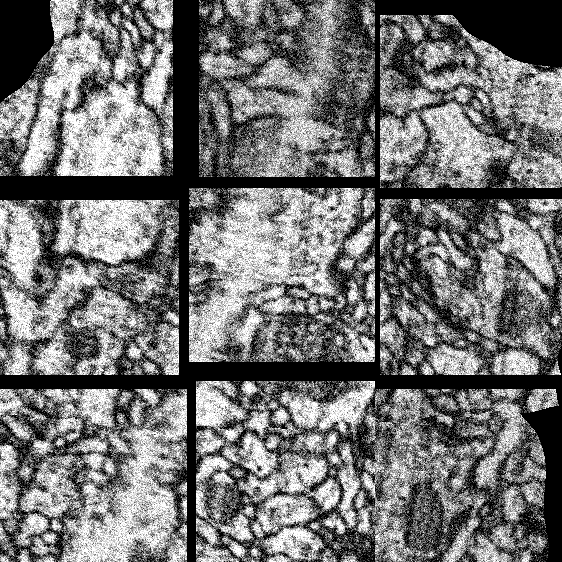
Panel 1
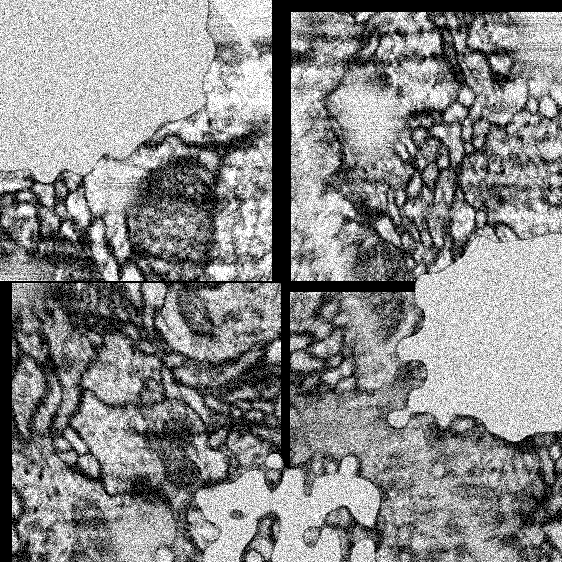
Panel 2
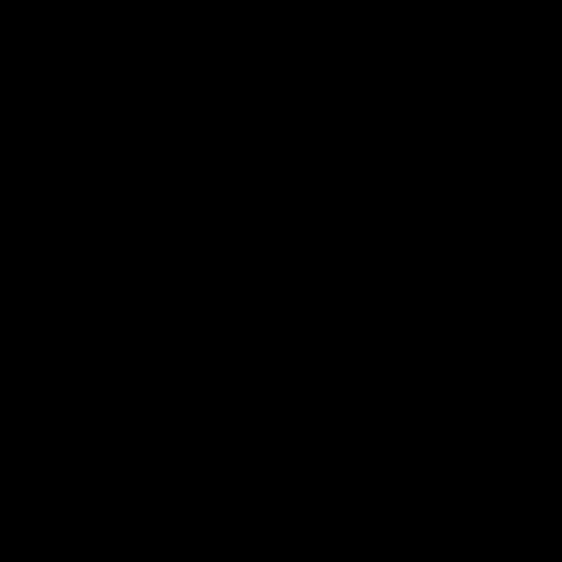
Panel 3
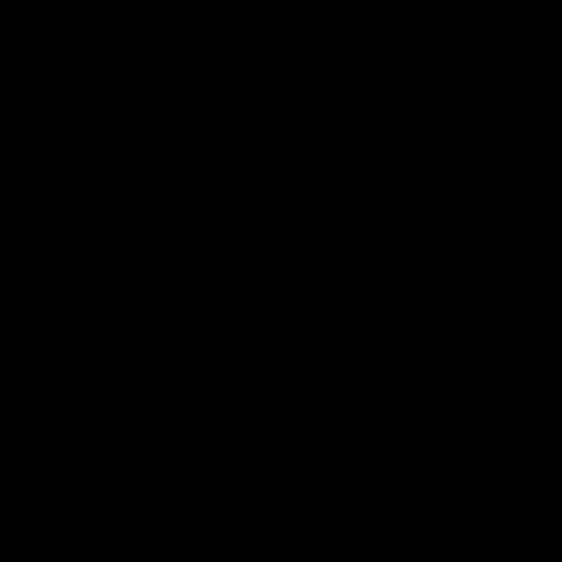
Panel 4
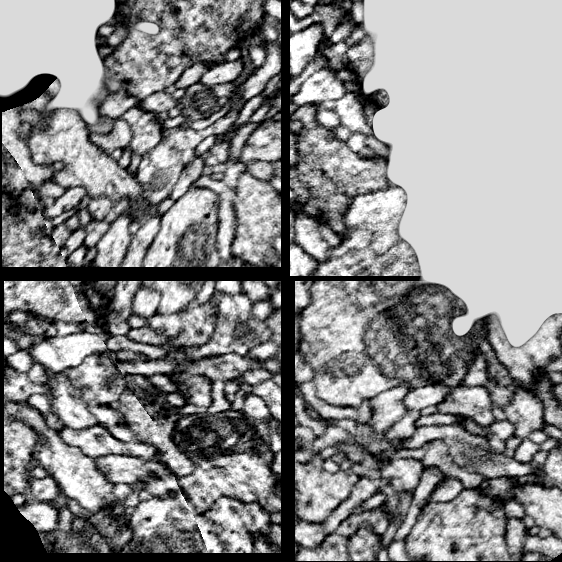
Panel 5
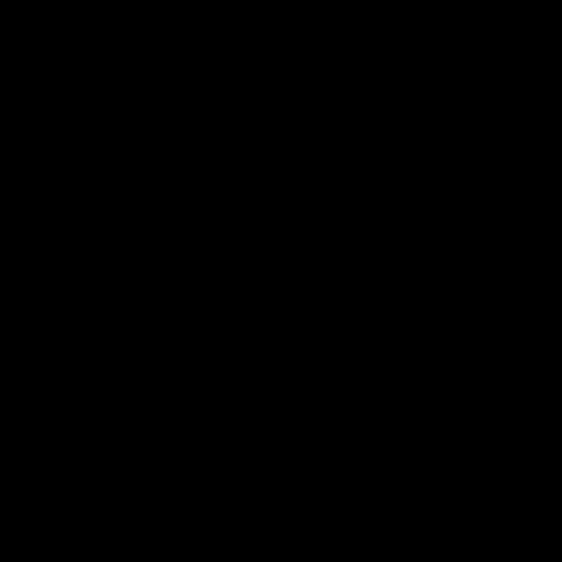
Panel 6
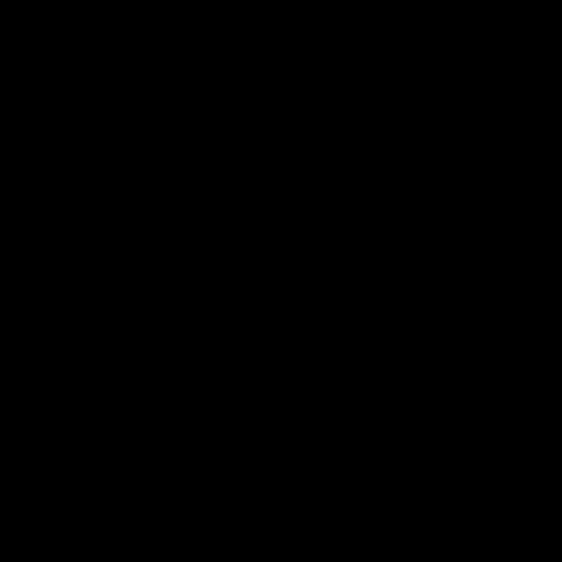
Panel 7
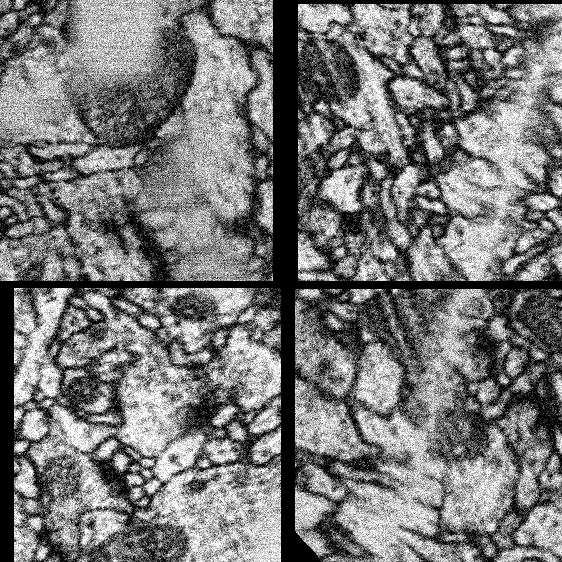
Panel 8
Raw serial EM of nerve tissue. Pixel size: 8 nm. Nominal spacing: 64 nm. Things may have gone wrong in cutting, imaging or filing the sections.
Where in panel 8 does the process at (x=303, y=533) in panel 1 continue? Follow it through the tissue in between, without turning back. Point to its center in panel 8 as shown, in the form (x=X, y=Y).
(x=410, y=94)

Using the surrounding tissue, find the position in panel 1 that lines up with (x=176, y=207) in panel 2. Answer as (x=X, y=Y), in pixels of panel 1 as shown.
(x=249, y=164)

